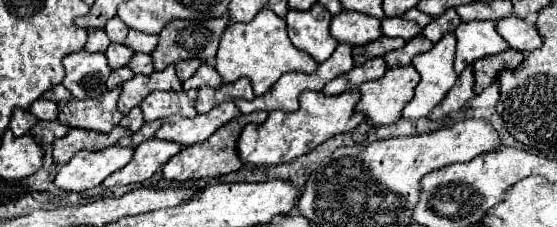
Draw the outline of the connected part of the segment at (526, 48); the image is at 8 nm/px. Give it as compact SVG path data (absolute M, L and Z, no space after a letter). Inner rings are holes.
M517 16L499 20L497 32L513 50L519 50L519 52L533 52L541 46L541 36L539 36L537 28Z

